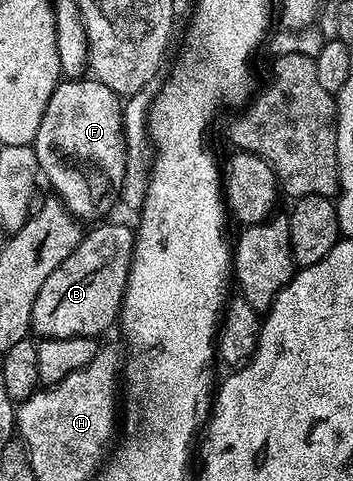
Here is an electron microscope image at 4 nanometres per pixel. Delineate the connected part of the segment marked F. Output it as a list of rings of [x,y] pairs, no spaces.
[[[91,76],[60,81],[53,96],[49,96],[33,145],[42,177],[47,177],[48,184],[55,186],[59,201],[76,218],[94,223],[110,215],[107,213],[115,198],[117,202],[120,197],[123,177],[127,174],[120,95]]]

